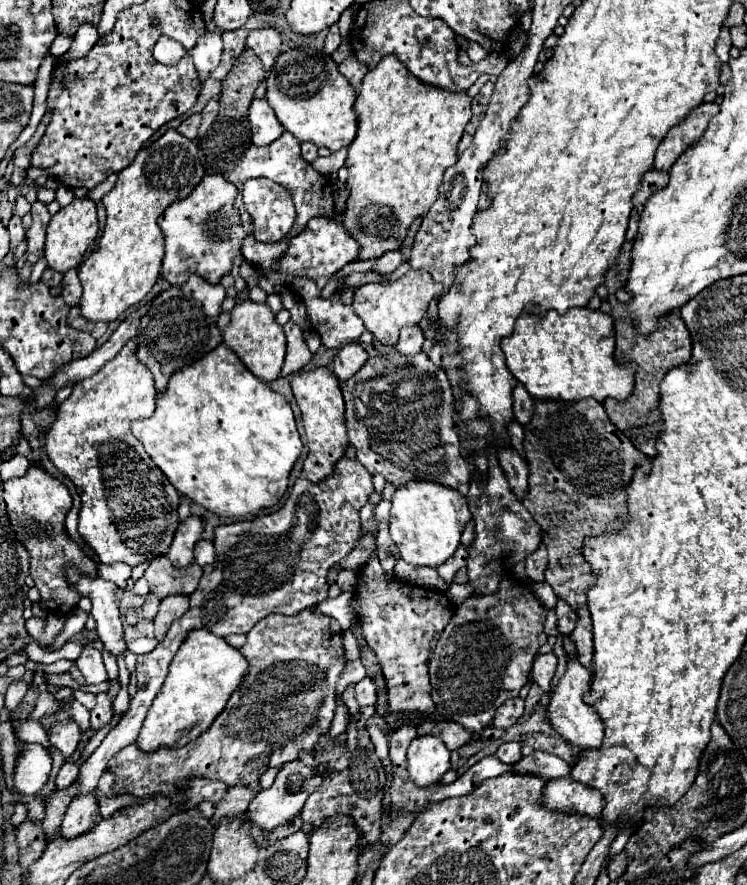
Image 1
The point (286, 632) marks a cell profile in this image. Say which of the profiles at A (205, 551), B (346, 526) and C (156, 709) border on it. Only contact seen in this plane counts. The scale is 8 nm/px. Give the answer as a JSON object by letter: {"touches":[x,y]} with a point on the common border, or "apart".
{"A":"apart","B":{"touches":[279,614]},"C":{"touches":[211,722]}}

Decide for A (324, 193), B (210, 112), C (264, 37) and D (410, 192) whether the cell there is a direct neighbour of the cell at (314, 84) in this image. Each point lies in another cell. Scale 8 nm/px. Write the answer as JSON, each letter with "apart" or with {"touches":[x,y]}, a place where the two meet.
{"A":{"touches":[293,135]},"B":"apart","C":{"touches":[275,62]},"D":{"touches":[357,119]}}

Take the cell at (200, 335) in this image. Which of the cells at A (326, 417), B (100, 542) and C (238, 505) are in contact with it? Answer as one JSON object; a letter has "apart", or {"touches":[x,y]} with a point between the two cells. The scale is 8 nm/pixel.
{"A":"apart","B":{"touches":[146,366]},"C":{"touches":[186,365]}}

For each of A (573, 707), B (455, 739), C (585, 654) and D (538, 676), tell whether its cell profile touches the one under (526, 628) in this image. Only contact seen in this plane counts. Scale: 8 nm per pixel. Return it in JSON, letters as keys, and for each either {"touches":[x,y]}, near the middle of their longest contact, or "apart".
{"A":"apart","B":{"touches":[461,725]},"C":"apart","D":{"touches":[532,666]}}

